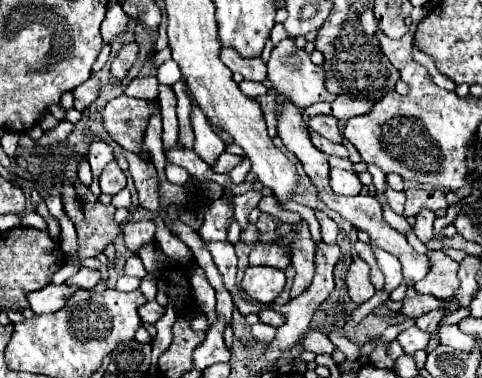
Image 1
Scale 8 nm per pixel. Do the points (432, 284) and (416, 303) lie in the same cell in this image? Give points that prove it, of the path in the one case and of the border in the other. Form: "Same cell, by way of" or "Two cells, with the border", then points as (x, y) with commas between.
Two cells, with the border (413, 283), (413, 287), (416, 289), (416, 292), (419, 292), (420, 294), (434, 296), (434, 298), (437, 298), (438, 300), (445, 301)

